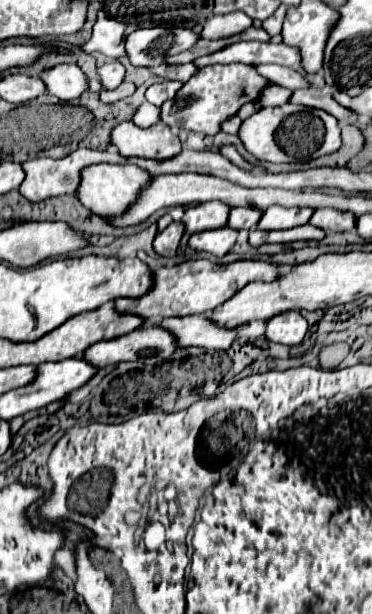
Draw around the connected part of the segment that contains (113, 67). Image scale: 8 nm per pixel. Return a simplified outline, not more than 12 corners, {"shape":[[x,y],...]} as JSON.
{"shape":[[118,60],[98,68],[102,88],[114,90],[124,80]]}

